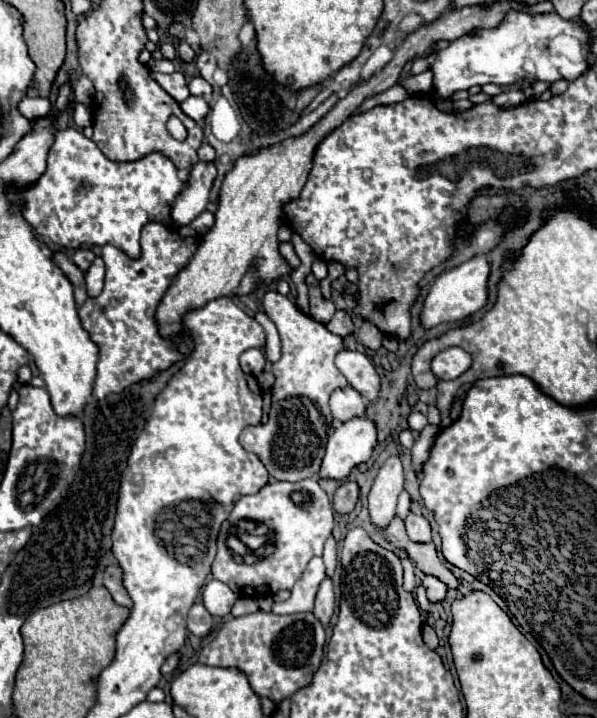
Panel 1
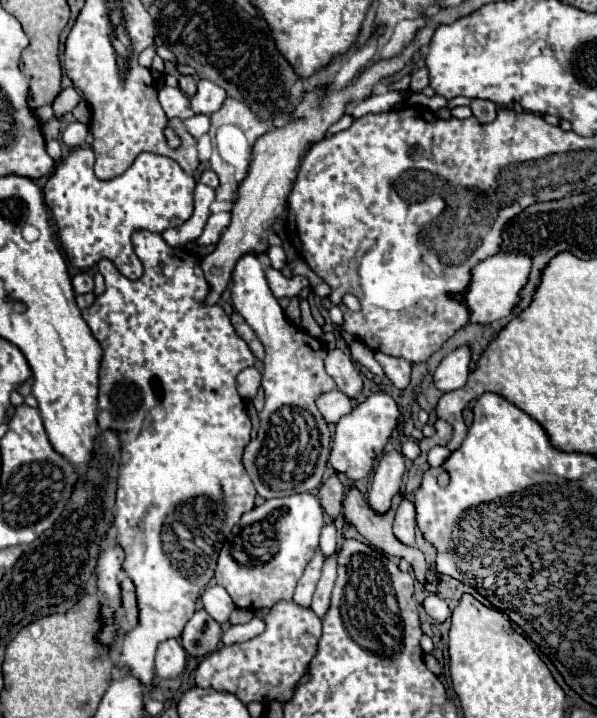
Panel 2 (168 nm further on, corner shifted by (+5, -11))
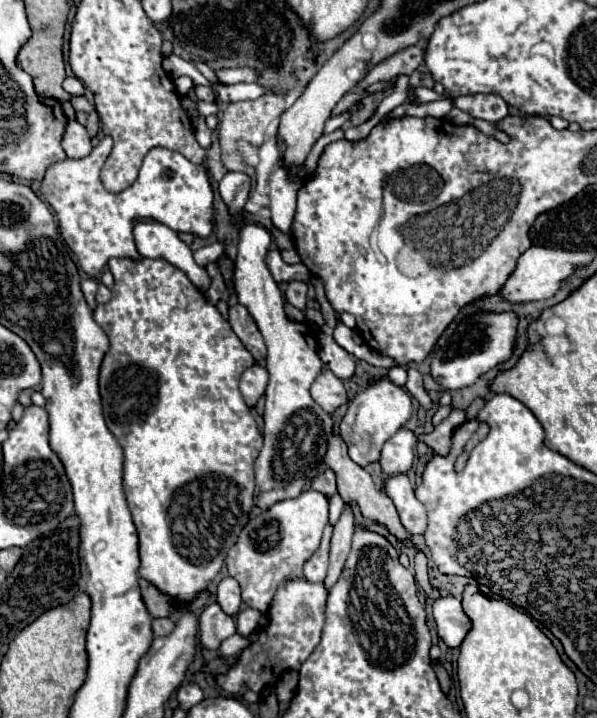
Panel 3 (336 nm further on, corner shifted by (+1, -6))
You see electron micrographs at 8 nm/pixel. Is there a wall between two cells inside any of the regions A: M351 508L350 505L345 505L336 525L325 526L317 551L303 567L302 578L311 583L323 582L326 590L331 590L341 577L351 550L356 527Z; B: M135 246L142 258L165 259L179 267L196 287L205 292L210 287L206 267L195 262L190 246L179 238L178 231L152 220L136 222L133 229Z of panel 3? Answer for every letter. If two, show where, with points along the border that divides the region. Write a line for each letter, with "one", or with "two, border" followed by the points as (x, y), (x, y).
A: two, border (333, 526), (329, 540), (327, 568), (323, 581)
B: one

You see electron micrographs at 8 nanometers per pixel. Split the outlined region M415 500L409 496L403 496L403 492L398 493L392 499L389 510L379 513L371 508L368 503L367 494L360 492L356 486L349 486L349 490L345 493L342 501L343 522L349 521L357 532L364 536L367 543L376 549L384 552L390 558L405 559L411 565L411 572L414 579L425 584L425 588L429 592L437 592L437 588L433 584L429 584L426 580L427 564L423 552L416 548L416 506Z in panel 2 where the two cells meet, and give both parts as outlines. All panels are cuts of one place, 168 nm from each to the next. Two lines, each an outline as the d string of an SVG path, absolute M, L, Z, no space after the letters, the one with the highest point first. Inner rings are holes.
M351 485L349 486L349 490L345 493L345 497L342 501L341 518L343 522L349 521L350 524L356 528L357 532L366 538L367 543L369 543L371 547L379 549L390 558L395 558L397 560L402 558L407 560L407 562L411 565L411 572L414 579L418 580L418 582L422 584L425 584L425 588L427 588L429 592L437 592L437 588L433 586L433 584L429 584L426 580L427 564L423 552L421 552L419 548L403 544L393 535L392 524L397 513L398 504L402 500L402 497L403 492L398 493L398 495L394 496L392 499L392 504L389 510L384 513L379 513L371 508L368 503L367 494L360 492L359 488Z
M403 496L398 504L392 524L393 535L407 546L416 547L416 506L415 500Z

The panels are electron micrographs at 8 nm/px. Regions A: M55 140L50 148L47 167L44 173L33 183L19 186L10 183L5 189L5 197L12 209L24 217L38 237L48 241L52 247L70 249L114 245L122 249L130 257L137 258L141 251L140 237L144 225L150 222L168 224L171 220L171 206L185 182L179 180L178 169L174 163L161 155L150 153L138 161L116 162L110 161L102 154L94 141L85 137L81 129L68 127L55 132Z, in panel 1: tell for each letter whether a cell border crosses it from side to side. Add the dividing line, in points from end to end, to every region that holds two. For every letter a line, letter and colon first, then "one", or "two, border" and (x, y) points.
A: one

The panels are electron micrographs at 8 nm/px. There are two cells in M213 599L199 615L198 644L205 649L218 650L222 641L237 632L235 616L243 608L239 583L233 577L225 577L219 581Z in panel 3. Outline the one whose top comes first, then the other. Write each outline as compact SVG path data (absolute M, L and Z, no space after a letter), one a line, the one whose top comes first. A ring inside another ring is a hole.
M230 576L219 581L217 594L213 599L226 615L232 617L238 615L239 610L243 608L239 583Z
M216 601L202 608L198 618L198 644L205 649L218 650L222 641L237 632L235 617L226 615Z

